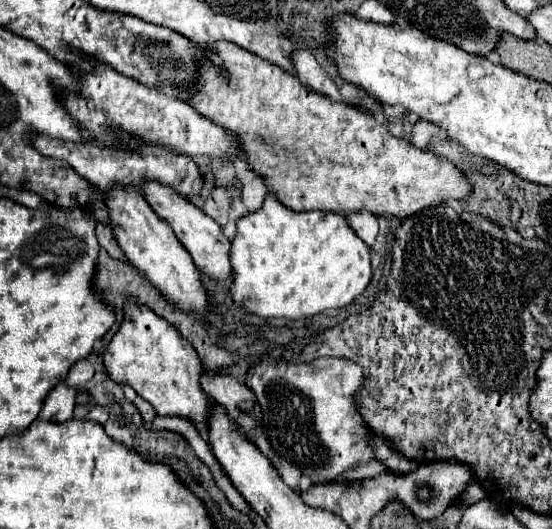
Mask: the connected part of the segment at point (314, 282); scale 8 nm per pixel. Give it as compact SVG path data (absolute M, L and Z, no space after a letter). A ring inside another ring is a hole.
M267 194L261 210L237 220L237 234L231 244L231 298L249 314L257 314L263 318L301 320L335 306L347 306L367 288L371 280L369 246L357 238L351 226L347 226L343 214L323 210L295 212L279 204L277 198L271 194Z

